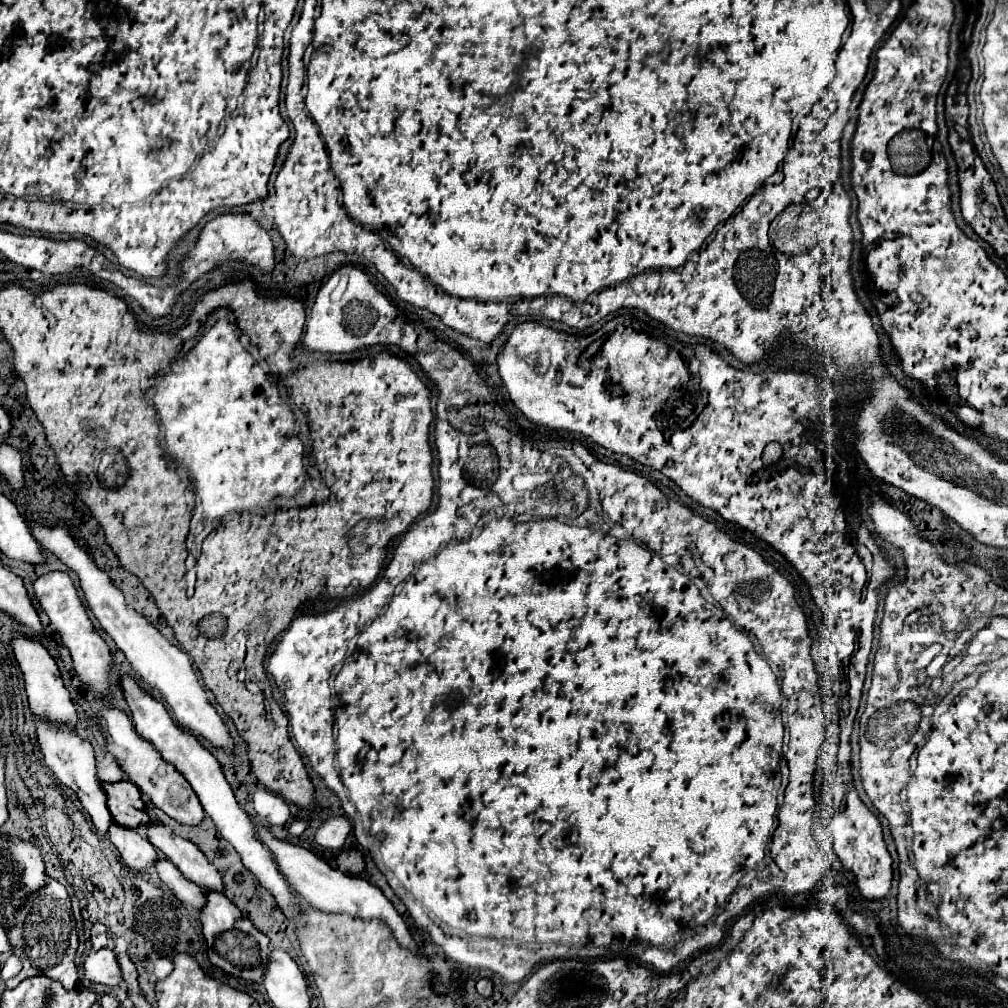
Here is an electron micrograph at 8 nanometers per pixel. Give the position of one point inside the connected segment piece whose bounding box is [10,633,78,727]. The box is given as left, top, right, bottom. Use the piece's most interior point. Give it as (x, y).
(48, 697)

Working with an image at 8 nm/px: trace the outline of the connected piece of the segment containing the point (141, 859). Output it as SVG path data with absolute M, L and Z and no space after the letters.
M112 823L112 829L108 829L108 839L116 845L122 861L136 871L144 871L158 859L156 849L138 829L128 829L124 825Z

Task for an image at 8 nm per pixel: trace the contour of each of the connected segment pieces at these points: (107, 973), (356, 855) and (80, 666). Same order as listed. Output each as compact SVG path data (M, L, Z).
M104 947L100 951L92 951L84 959L84 975L92 983L102 983L102 985L120 985L122 975L120 975L120 965L116 961L116 955L112 949Z
M350 849L350 851L342 851L336 859L338 869L346 875L360 875L364 871L364 857L360 851Z
M60 571L48 573L34 583L34 591L36 591L36 599L40 601L42 609L50 617L52 625L62 633L62 643L70 649L74 669L80 675L80 679L86 685L90 685L98 695L106 695L108 693L108 673L110 673L114 661L112 661L112 655L110 655L104 639L98 635L98 631L92 629L92 623L78 599L72 579Z

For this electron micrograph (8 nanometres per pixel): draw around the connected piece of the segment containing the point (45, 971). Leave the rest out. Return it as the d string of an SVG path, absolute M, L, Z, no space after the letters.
M50 881L44 889L36 891L32 895L32 903L18 911L16 925L8 931L8 939L14 947L14 955L22 959L26 973L18 973L16 977L8 979L6 987L16 987L24 979L36 975L46 975L50 979L62 981L64 989L76 987L78 971L74 965L74 953L78 949L78 933L70 909L70 897L64 885L60 885L58 881Z

